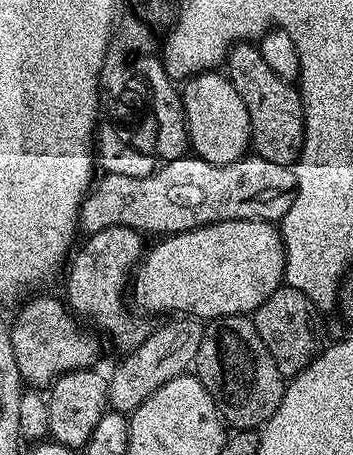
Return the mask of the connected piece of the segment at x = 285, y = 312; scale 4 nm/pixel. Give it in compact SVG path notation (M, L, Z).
M288 287L275 290L252 314L251 320L255 331L259 335L259 339L263 339L267 351L271 351L271 359L275 359L275 367L279 367L282 377L286 379L296 377L321 352L323 348L321 336L325 333L325 325L321 322L321 317L323 317L322 310L318 309L315 303L311 303L311 299L307 299L307 295L303 295L303 291L295 291Z

